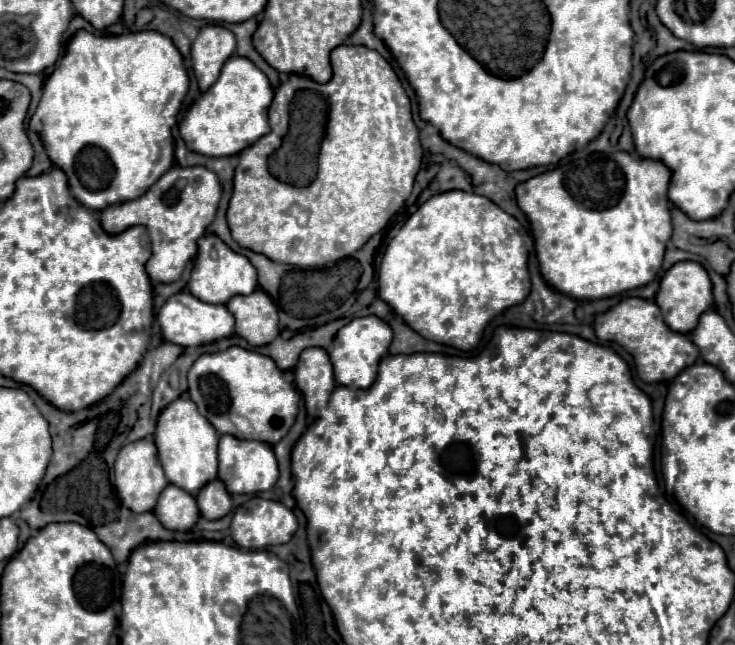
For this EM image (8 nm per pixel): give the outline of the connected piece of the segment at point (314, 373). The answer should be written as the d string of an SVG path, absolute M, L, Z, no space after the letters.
M307 348L301 352L295 368L295 386L301 390L311 418L321 416L335 388L333 366L323 348Z

